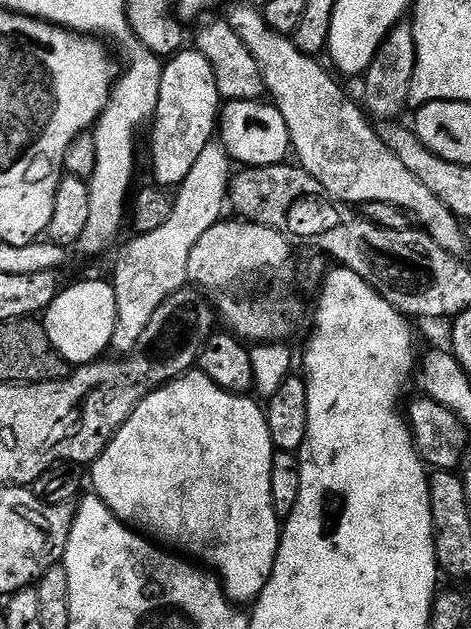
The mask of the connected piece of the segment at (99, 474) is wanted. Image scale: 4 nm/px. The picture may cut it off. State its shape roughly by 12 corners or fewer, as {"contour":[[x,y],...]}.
{"contour":[[193,369],[90,467],[237,605],[278,557],[265,408]]}

